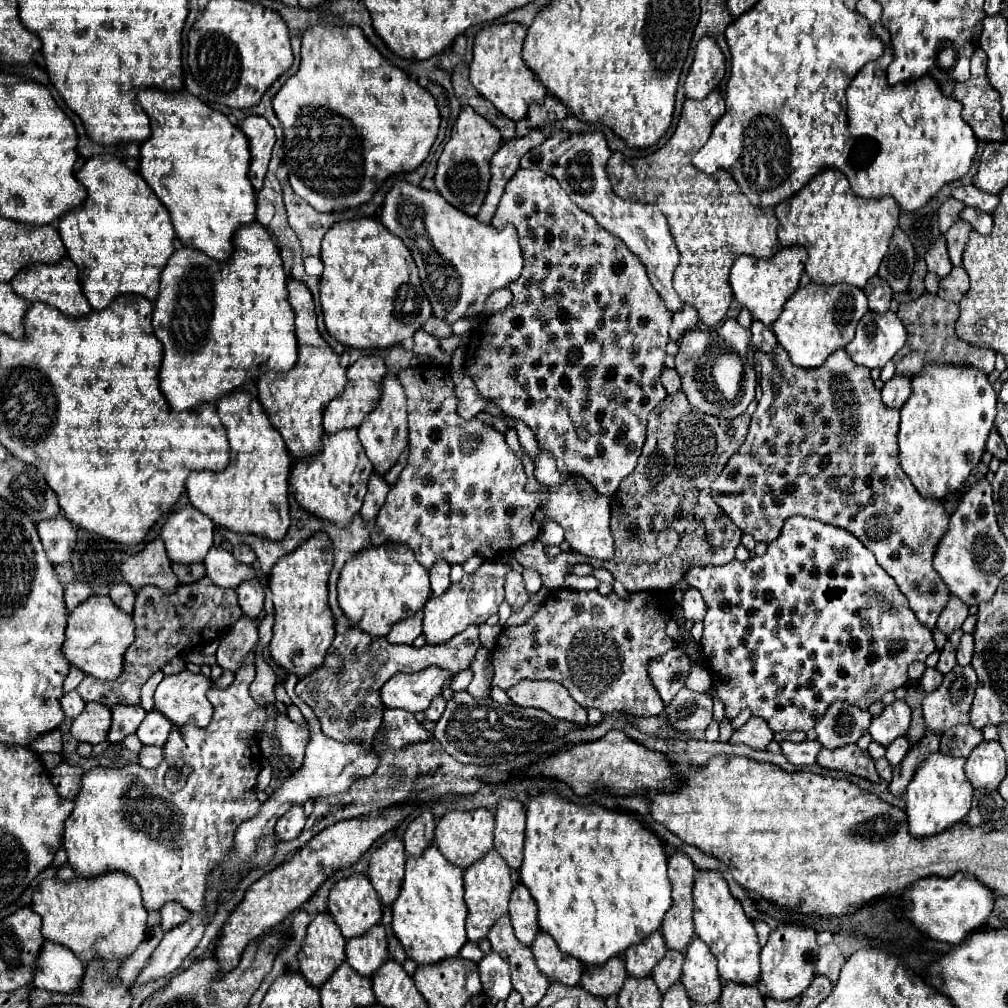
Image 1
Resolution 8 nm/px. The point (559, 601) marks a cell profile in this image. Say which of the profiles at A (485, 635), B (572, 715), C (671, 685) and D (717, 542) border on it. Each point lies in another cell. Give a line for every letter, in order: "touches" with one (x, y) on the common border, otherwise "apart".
A: touches (496, 639)
B: touches (557, 682)
C: touches (649, 674)
D: touches (651, 590)

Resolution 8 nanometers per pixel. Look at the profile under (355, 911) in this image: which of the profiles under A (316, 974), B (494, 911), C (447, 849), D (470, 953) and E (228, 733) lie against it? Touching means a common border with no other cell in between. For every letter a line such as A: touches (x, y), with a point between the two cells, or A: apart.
A: touches (337, 926)
B: apart
C: apart
D: apart
E: apart

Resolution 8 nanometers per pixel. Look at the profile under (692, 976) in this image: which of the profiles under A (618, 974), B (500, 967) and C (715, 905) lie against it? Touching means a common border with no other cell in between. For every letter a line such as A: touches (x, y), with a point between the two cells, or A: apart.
A: apart
B: apart
C: touches (712, 956)

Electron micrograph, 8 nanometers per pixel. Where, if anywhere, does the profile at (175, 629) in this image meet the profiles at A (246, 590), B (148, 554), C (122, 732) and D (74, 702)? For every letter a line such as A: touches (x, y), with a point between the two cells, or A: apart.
A: touches (237, 603)
B: touches (159, 588)
C: touches (125, 704)
D: touches (80, 696)

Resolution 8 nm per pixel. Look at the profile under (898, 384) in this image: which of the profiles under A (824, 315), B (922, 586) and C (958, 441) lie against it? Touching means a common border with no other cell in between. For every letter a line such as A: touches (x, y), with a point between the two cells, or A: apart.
A: apart
B: touches (885, 403)
C: touches (909, 395)

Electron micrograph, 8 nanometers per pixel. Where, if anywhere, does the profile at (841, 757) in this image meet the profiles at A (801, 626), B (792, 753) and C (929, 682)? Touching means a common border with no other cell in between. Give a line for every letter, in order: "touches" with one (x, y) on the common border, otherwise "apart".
A: apart
B: touches (818, 754)
C: apart

